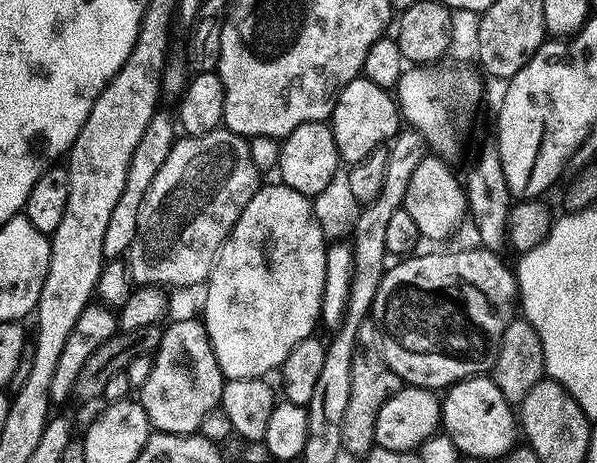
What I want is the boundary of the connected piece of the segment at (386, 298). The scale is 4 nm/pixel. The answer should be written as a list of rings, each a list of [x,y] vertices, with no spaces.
[[[480,248],[450,253],[420,253],[396,261],[384,273],[371,306],[373,322],[375,318],[379,325],[378,345],[389,368],[406,385],[436,392],[467,378],[486,375],[494,367],[505,328],[509,328],[517,314],[517,278],[503,267],[496,251]]]

